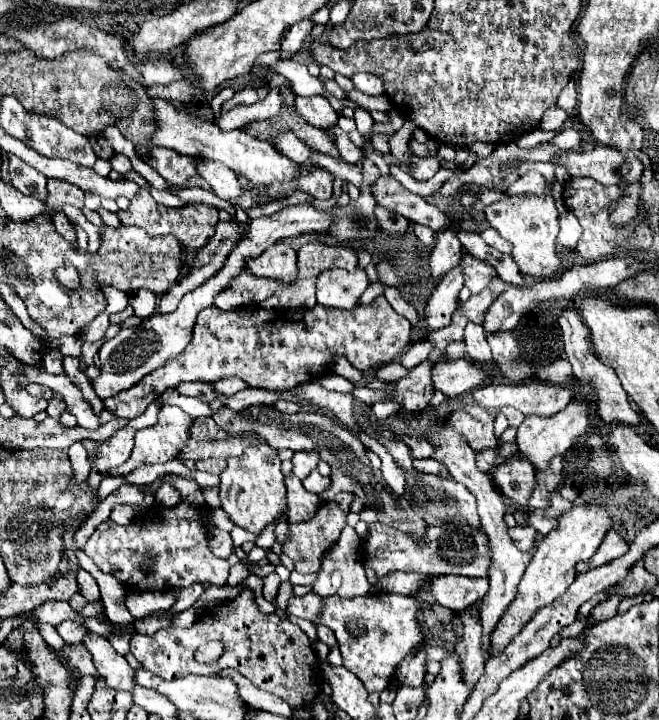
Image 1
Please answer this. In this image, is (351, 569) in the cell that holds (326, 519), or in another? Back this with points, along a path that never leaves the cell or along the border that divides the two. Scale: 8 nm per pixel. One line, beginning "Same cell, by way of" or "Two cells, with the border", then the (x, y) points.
Two cells, with the border (317, 572), (320, 569), (320, 562), (323, 553), (325, 551), (328, 551), (334, 544), (336, 544), (336, 542), (340, 539), (342, 530), (347, 525)

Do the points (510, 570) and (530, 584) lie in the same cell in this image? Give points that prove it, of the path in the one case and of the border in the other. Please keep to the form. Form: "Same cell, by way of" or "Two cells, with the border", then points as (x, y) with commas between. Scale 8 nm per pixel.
Two cells, with the border (490, 653), (492, 632), (494, 632), (502, 616), (516, 599), (518, 584), (537, 550), (539, 541), (543, 537)

